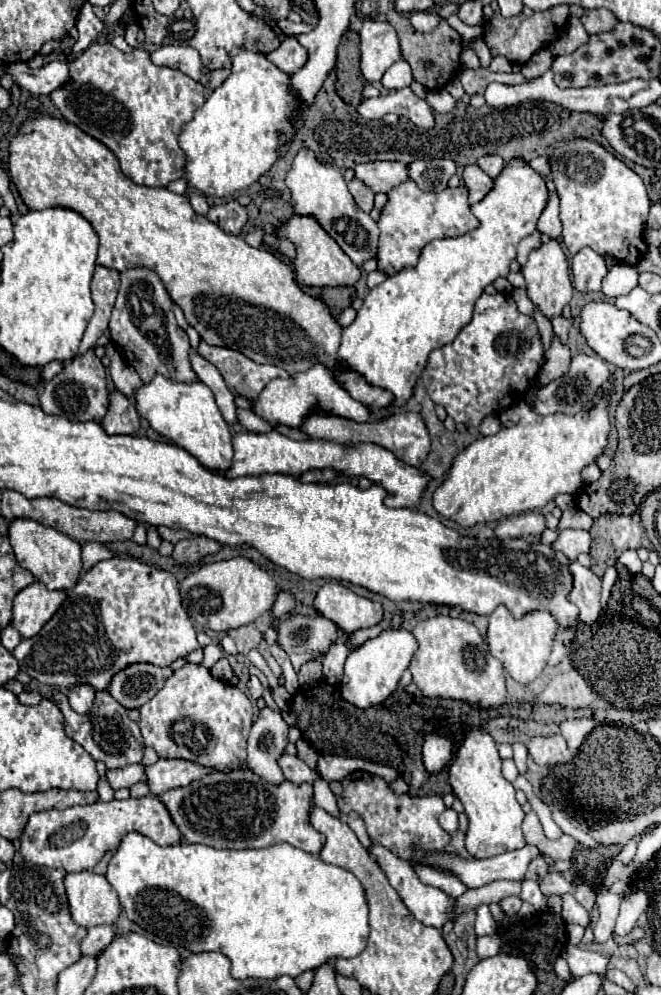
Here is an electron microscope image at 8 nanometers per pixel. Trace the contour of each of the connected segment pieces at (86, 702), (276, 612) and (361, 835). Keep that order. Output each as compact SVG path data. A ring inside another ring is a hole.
M79 682L69 690L69 704L75 712L85 714L93 704L93 696L95 696L95 688L85 682Z
M281 590L281 594L277 596L275 606L271 608L271 616L273 616L275 620L279 620L279 618L291 614L293 610L295 610L295 596L293 596L289 590Z
M349 812L347 818L345 818L345 822L347 822L347 826L357 834L357 838L359 838L359 842L361 842L363 846L369 846L369 844L371 844L369 836L367 836L367 830L365 830L365 824L363 824L363 820L361 820L355 812Z

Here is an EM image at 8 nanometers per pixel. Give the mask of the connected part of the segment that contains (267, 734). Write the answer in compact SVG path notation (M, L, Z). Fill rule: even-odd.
M263 708L249 732L247 766L261 778L267 778L267 782L279 784L285 780L277 766L277 758L287 746L287 730L289 726L277 712Z

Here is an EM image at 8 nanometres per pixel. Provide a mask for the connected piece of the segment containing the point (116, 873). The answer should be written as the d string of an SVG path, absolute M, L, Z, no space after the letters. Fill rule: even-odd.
M131 832L127 834L119 848L115 850L109 868L107 868L107 880L109 884L117 890L119 894L119 902L127 914L129 920L133 920L135 924L139 924L143 930L151 932L153 936L171 942L173 946L183 946L189 952L221 952L231 960L231 976L233 978L279 978L283 974L287 976L299 976L305 970L315 970L319 964L327 962L327 960L335 960L337 956L341 958L353 958L357 954L363 952L363 946L367 942L369 936L369 922L367 922L367 900L365 900L365 892L359 884L359 880L345 868L333 866L333 864L325 864L319 856L307 854L295 846L289 844L279 844L279 846L269 846L269 848L261 848L261 850L215 850L211 846L203 846L203 844L175 844L175 846L159 846L153 840L149 840L147 836L139 834L139 832Z

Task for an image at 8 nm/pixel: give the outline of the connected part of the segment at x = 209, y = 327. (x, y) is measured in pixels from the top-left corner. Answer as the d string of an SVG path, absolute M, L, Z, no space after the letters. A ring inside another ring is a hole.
M31 116L13 136L9 146L9 176L29 210L65 206L85 216L99 236L97 264L113 270L129 270L147 266L159 274L171 300L183 310L185 320L193 326L201 340L209 346L231 348L257 364L273 364L289 374L309 370L315 362L333 368L339 384L359 402L371 408L389 406L391 394L383 388L373 388L363 382L363 376L337 368L337 350L341 326L331 318L327 306L307 296L293 278L293 270L267 250L251 248L239 236L225 234L205 216L193 212L189 198L169 192L167 188L137 186L119 168L115 154L93 136L85 134L75 124L55 116Z

